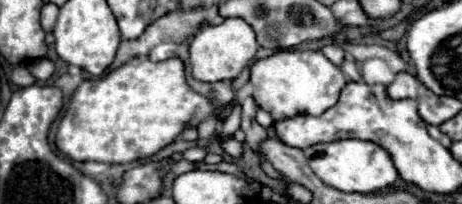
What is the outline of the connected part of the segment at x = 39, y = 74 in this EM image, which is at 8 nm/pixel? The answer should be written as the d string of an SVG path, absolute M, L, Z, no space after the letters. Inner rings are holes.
M39 58L29 66L29 70L37 80L49 80L53 76L55 66L53 66L53 62L49 58Z

